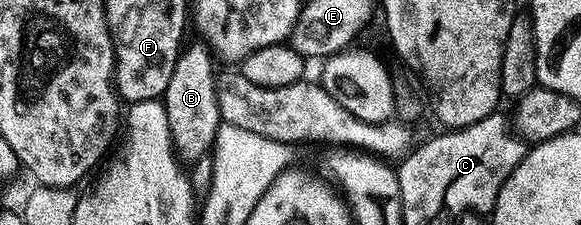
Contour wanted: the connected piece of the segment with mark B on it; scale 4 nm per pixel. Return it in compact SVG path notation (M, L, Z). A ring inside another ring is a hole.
M205 43L189 45L179 54L173 69L171 82L162 96L168 111L169 129L172 131L175 150L188 161L206 154L217 140L218 129L222 124L218 101L218 78L214 73L213 52Z

